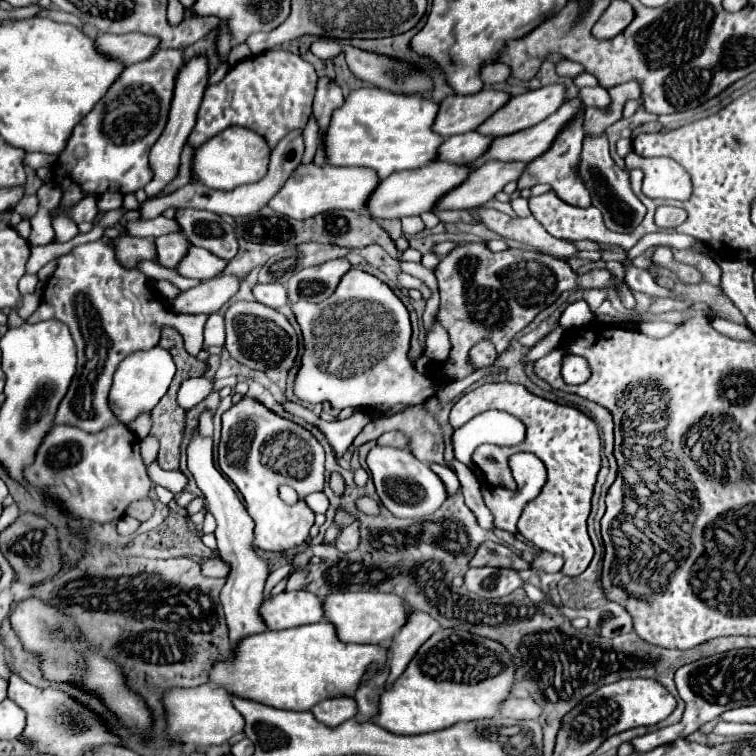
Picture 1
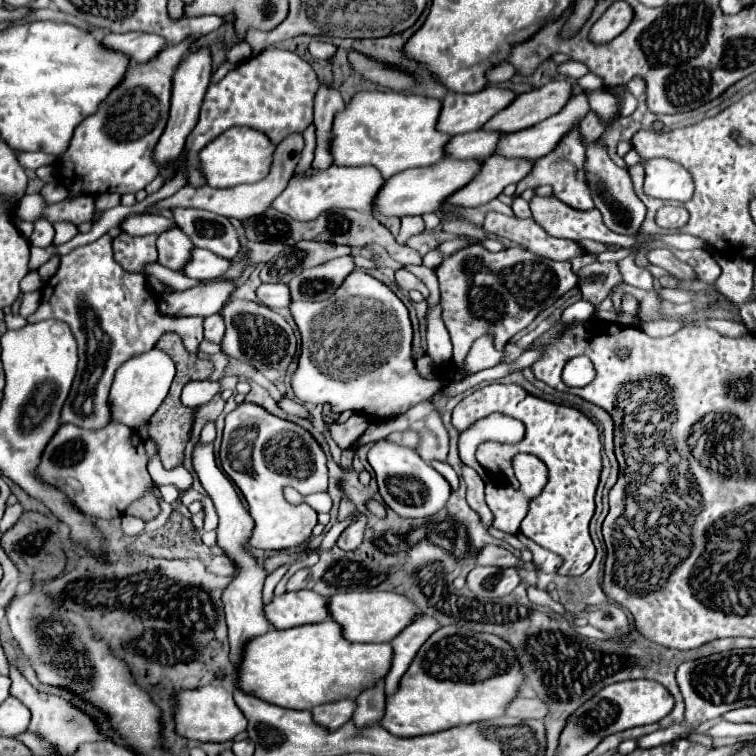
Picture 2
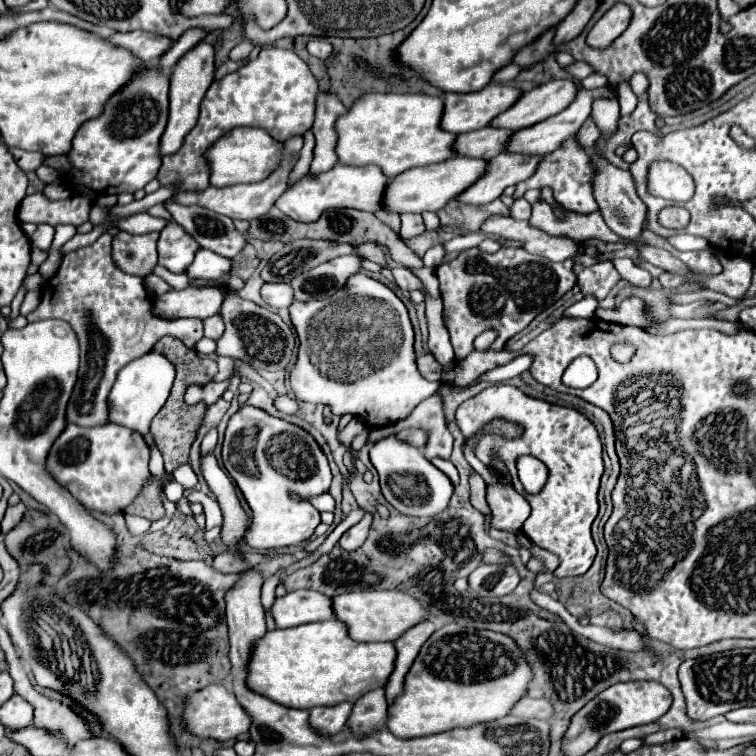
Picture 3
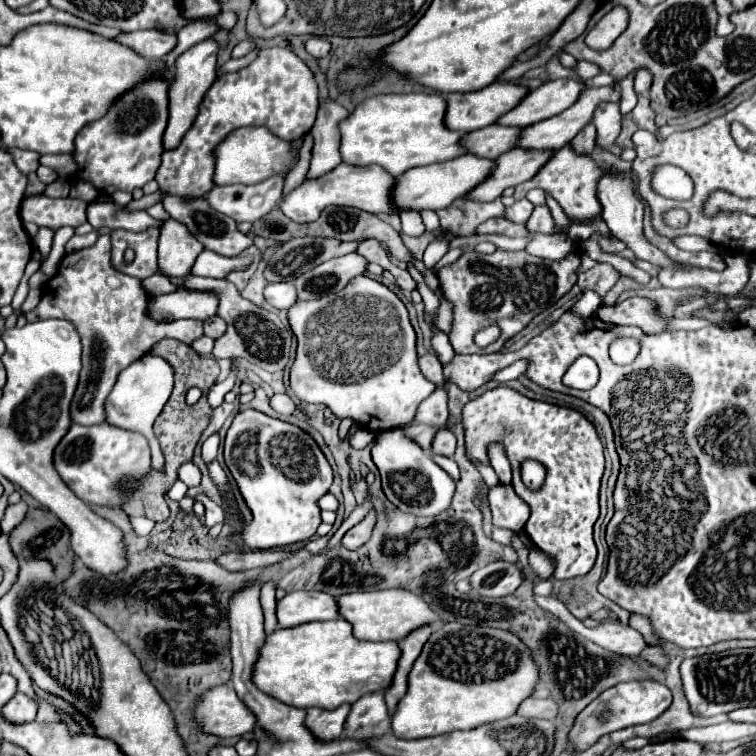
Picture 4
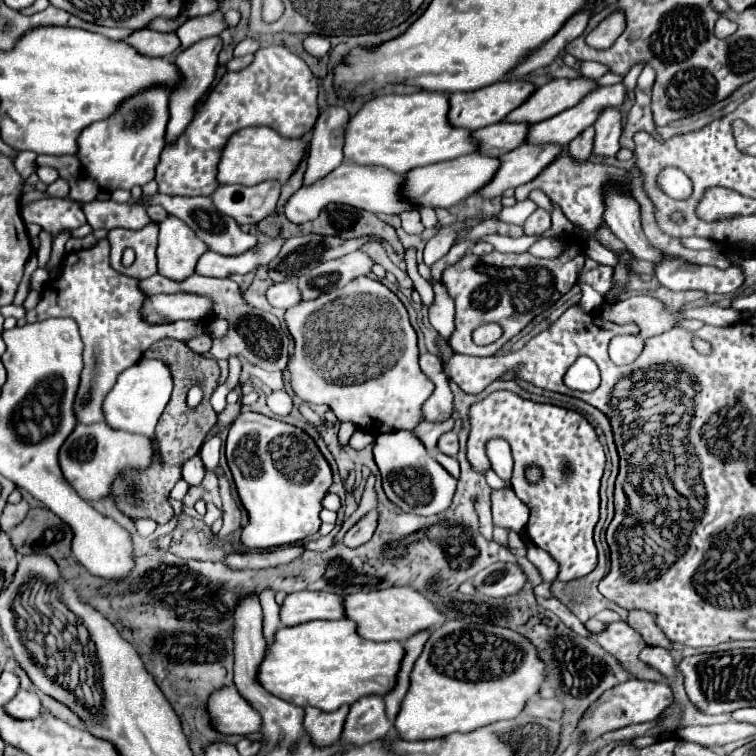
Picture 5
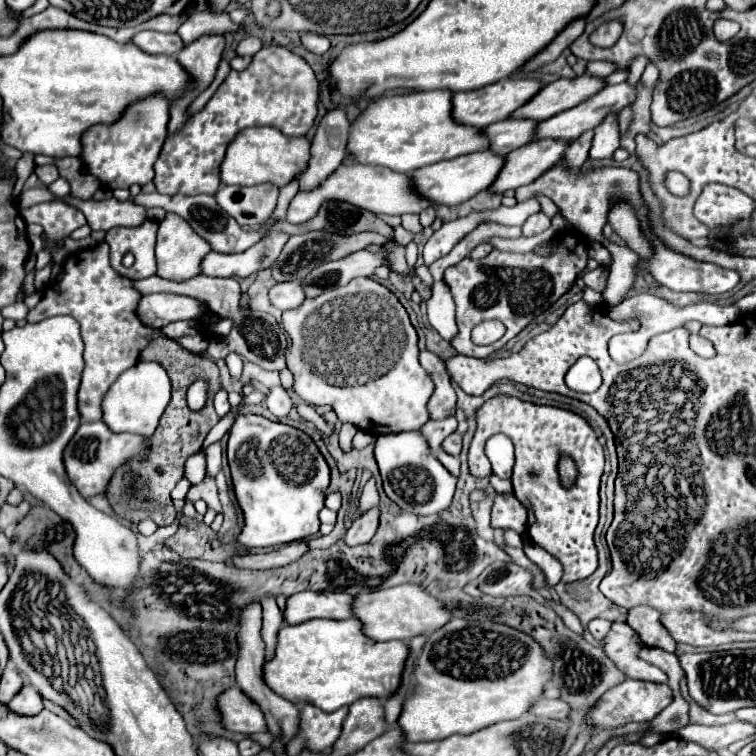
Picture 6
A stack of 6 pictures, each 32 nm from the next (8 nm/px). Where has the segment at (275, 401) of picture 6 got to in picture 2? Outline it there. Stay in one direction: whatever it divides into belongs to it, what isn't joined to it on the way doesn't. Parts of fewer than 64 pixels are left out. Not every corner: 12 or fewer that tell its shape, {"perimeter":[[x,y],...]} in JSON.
{"perimeter":[[284,397],[278,405],[287,414],[310,417],[302,405]]}

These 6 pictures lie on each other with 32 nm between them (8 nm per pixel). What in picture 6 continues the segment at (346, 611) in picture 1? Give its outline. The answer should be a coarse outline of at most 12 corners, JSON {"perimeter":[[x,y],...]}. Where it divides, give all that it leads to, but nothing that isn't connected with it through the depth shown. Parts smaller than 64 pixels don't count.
{"perimeter":[[416,584],[358,594],[352,614],[378,642],[432,634],[448,610]]}

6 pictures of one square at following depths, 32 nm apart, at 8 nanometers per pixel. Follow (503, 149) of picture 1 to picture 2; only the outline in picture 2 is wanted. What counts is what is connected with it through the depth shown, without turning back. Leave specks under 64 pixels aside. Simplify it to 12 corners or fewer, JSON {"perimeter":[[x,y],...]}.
{"perimeter":[[578,94],[558,114],[502,136],[494,156],[536,160],[578,126],[588,100]]}

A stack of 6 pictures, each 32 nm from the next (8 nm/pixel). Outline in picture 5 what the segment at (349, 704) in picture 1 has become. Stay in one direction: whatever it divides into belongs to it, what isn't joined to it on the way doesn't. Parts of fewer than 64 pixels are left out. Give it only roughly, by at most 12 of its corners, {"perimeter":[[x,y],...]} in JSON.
{"perimeter":[[308,706],[304,730],[316,746],[340,740],[350,706],[334,712]]}

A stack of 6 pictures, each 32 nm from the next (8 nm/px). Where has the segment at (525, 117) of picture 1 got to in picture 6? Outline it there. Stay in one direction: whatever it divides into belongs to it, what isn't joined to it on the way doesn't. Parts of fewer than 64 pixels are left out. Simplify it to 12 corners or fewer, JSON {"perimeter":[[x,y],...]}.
{"perimeter":[[582,74],[546,84],[510,118],[548,120],[584,102],[600,78]]}

